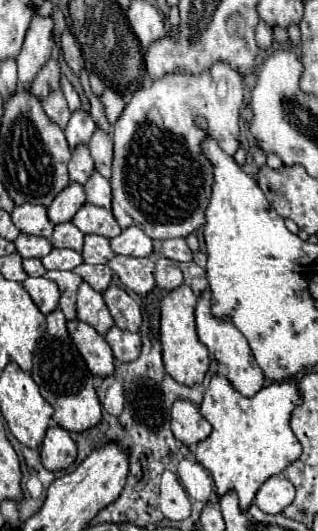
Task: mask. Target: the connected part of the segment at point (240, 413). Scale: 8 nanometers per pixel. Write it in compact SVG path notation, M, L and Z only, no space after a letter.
M212 377L200 405L202 417L212 425L212 433L196 445L194 455L210 471L218 495L234 489L240 497L240 509L246 511L260 485L268 477L280 475L300 457L302 447L290 429L292 411L300 401L300 389L294 379L264 385L254 397L244 397L226 377Z

